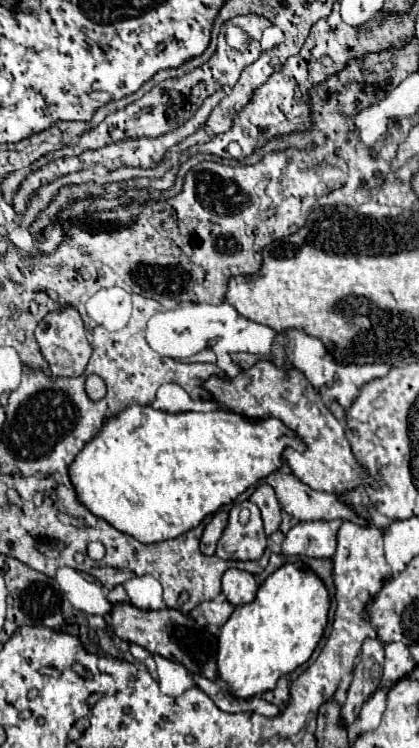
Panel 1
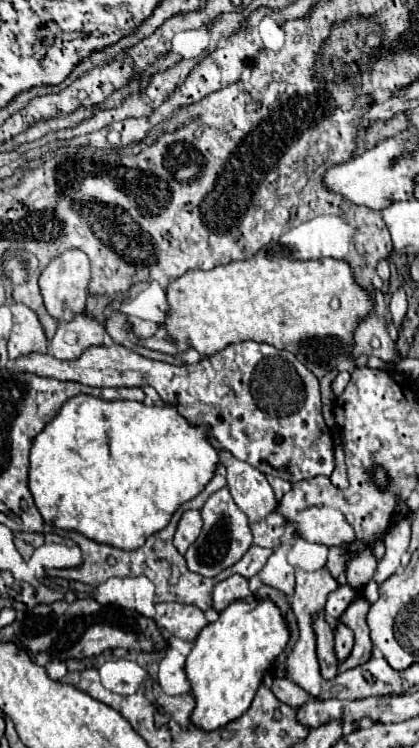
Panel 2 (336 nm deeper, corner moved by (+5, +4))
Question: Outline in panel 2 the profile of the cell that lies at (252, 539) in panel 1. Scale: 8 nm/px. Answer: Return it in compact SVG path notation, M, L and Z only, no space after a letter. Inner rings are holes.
M225 487L207 499L207 503L201 509L201 517L203 517L201 535L187 549L187 553L183 557L187 561L189 571L199 573L203 577L217 577L221 571L235 565L245 555L245 551L251 547L253 539L251 539L249 521L247 521L245 513L241 509L237 509L233 497L229 497L229 489L225 489Z

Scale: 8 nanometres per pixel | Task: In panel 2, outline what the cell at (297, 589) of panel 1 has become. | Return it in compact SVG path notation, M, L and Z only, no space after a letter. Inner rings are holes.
M255 599L251 603L235 601L225 611L219 613L219 619L215 623L209 623L207 627L203 627L185 663L185 673L191 685L191 695L195 697L195 709L191 713L193 725L199 727L201 731L215 731L239 719L249 709L259 685L263 683L261 681L263 675L271 669L273 659L285 649L287 641L289 641L289 627L281 611L271 601L261 601L261 599Z

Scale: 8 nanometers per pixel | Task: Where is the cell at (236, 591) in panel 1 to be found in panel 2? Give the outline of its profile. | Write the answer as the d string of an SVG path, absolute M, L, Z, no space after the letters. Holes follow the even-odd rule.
M231 575L219 581L213 589L213 609L219 613L233 601L251 601L251 599L253 599L253 593L249 591L245 577Z

